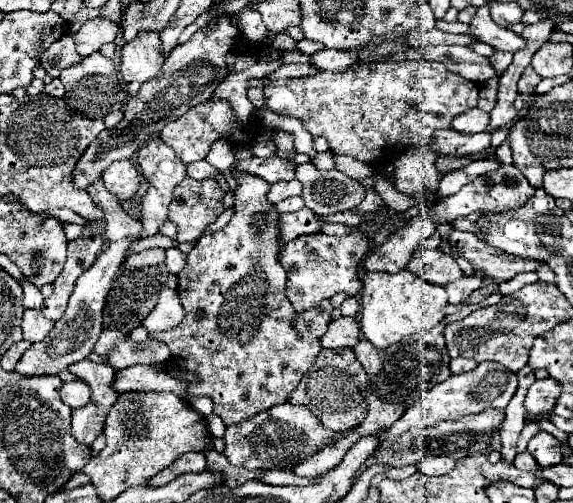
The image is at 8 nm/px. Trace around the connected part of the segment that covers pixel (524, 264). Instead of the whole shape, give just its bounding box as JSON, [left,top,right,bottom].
[451,229,545,283]

